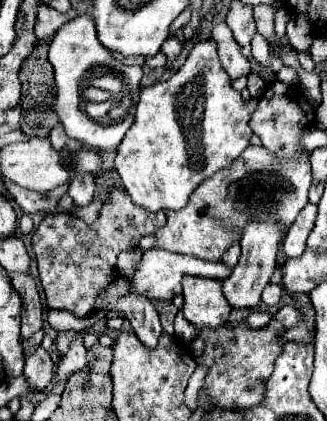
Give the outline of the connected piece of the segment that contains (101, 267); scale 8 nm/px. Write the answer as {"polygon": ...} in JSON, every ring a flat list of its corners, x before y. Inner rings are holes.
{"polygon":[[110,191,110,199,102,205,102,219,98,223,86,225,70,213,50,213,42,219,32,235,32,249,36,253,40,281,46,293,46,303,50,309,66,309,76,317,86,317,94,309,94,299,100,287,106,283,106,273,116,267,116,255,124,249,138,247,140,239,158,231,166,225,164,211,146,211,136,207,132,199,120,191]]}

